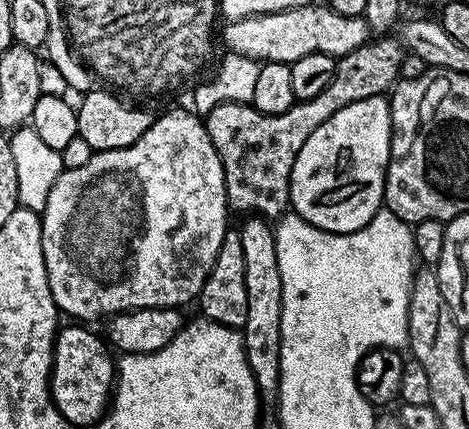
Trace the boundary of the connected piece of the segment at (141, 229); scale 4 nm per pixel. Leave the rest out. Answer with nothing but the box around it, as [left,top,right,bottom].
[41,109,229,321]

